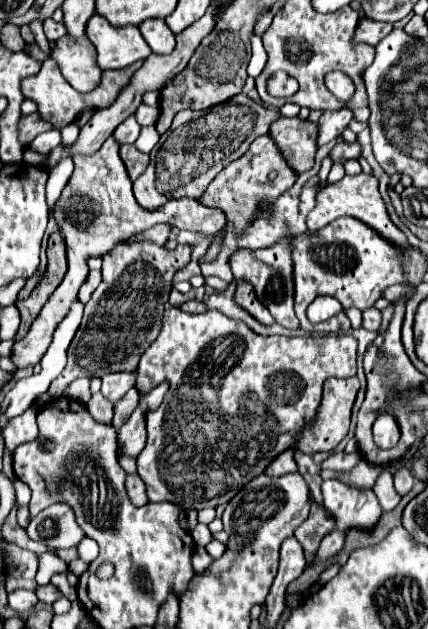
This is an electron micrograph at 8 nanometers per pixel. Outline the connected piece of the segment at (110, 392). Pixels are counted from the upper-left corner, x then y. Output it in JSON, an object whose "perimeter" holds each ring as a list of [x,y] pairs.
{"perimeter":[[[136,371],[134,373],[108,373],[102,377],[102,393],[112,403],[122,399],[128,389],[132,389],[136,383]]]}

